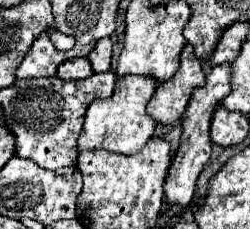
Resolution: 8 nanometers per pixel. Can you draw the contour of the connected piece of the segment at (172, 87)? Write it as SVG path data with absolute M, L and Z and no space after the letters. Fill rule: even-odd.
M186 45L180 55L180 69L176 71L172 81L160 83L148 101L148 115L156 119L156 123L172 125L176 123L190 99L190 93L194 87L204 85L204 71L200 59L194 55L194 49Z

